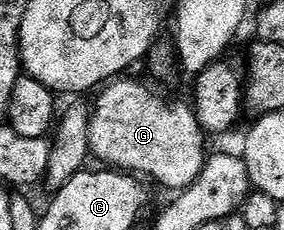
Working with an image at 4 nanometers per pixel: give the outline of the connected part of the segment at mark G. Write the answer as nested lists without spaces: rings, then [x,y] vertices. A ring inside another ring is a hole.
[[[126,79],[109,82],[97,94],[98,102],[92,105],[88,127],[91,154],[95,158],[98,156],[106,164],[103,166],[113,167],[131,175],[141,175],[143,178],[151,177],[166,189],[174,189],[173,191],[187,189],[189,185],[196,183],[208,156],[208,148],[206,149],[208,137],[198,121],[198,116],[187,102],[185,105],[182,101],[165,101],[156,90],[149,89],[142,81],[122,80]]]

